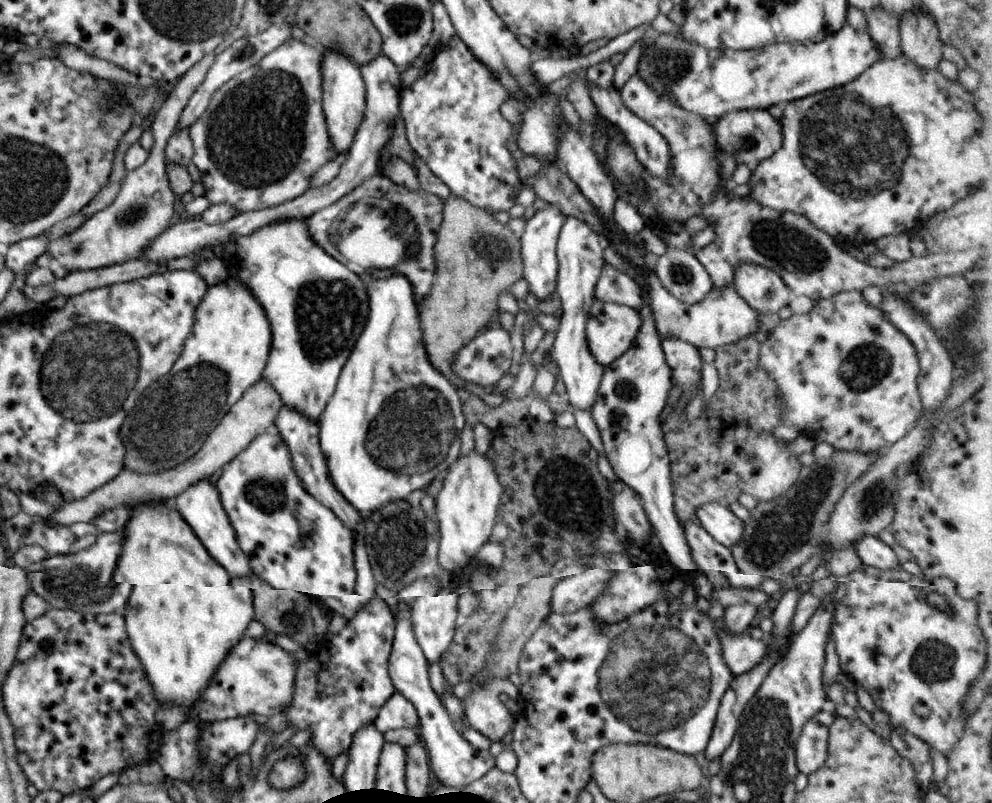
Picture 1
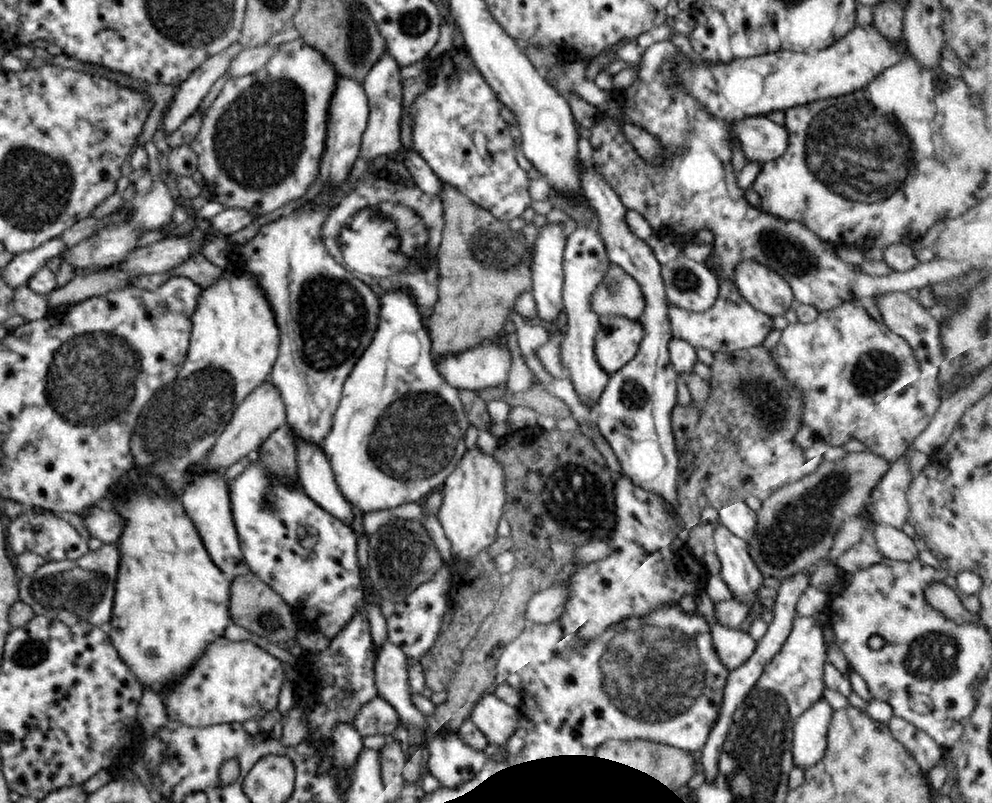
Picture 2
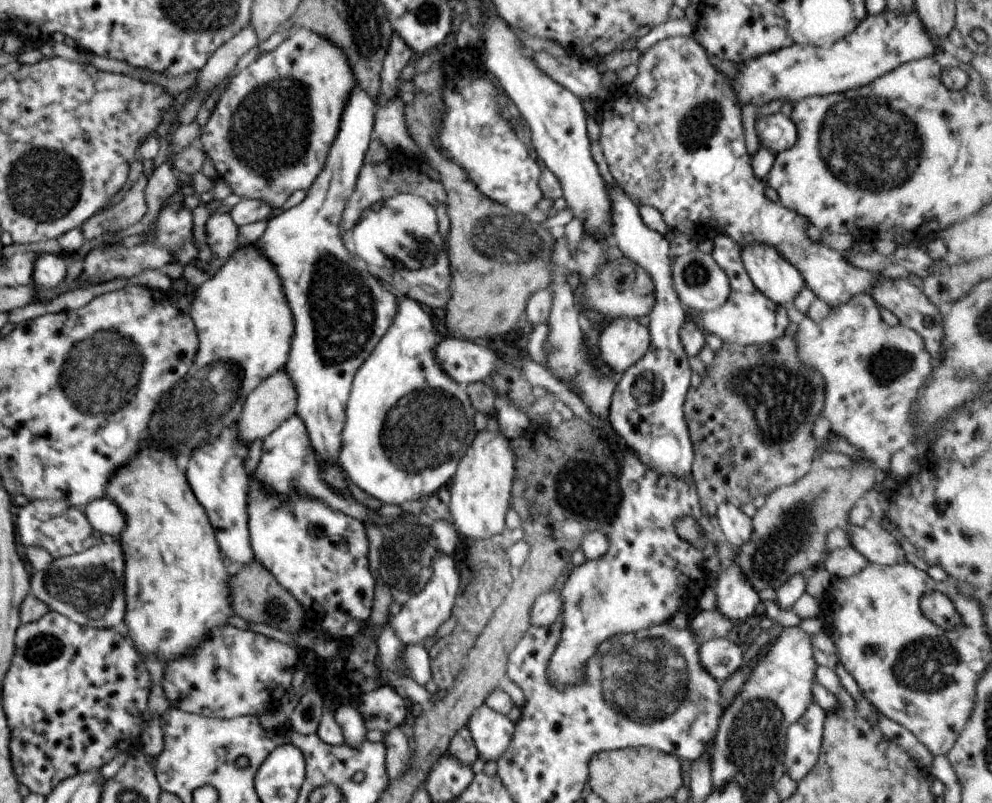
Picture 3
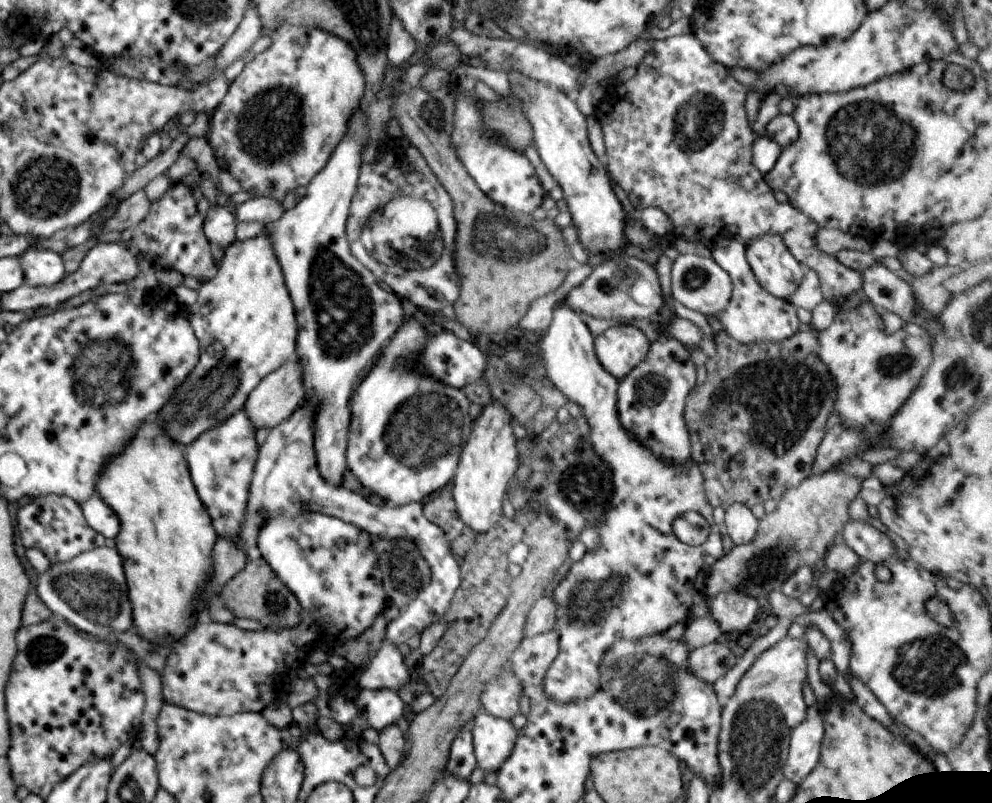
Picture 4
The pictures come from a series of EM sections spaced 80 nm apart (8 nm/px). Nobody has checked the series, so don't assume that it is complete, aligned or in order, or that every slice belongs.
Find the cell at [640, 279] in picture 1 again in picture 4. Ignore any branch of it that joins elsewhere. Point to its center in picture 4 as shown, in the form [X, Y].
[754, 315]

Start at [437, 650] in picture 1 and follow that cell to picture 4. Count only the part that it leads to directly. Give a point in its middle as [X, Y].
[286, 482]

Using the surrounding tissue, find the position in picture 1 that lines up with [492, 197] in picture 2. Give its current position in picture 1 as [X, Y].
[489, 190]

